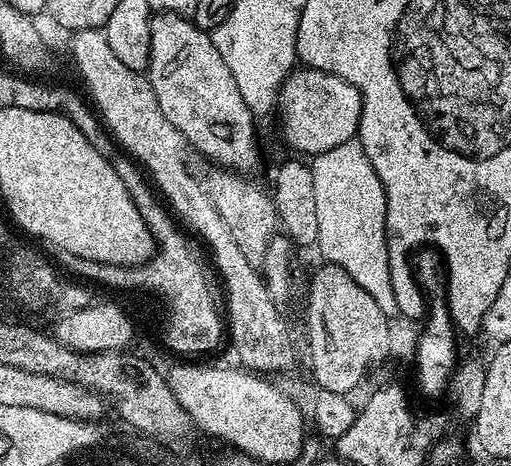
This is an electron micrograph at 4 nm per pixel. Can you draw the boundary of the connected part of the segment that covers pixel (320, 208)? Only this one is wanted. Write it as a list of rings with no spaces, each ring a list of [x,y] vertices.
[[[357,139],[344,142],[332,150],[322,152],[313,157],[310,164],[312,183],[316,189],[316,222],[318,223],[317,251],[322,251],[322,260],[328,264],[340,266],[384,310],[387,318],[399,315],[398,307],[390,285],[388,270],[388,248],[386,246],[386,192],[382,189],[376,170],[372,170],[372,162],[364,154],[362,145]]]

